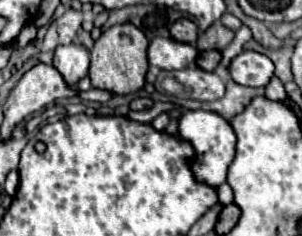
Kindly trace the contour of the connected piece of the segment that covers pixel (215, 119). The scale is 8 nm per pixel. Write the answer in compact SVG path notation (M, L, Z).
M187 110L179 118L177 132L179 132L181 140L189 142L197 150L195 158L189 162L193 178L211 188L217 188L219 184L223 184L227 180L227 168L235 158L235 132L233 132L229 120L225 120L217 112L209 112L209 110Z

